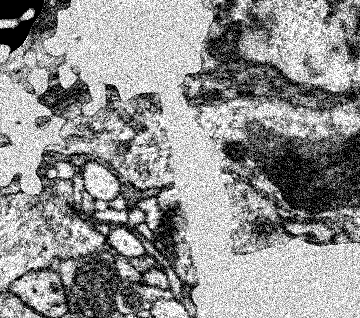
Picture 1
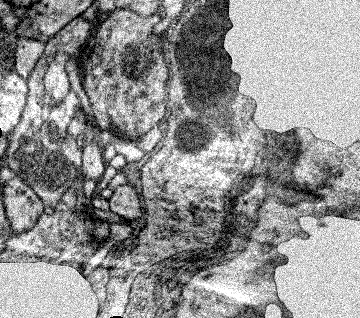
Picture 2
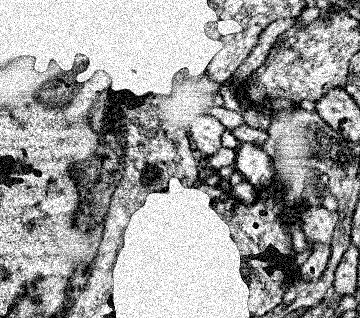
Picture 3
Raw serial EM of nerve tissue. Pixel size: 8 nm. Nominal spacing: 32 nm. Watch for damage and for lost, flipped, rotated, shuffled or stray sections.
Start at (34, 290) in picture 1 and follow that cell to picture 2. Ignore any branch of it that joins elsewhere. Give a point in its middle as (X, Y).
(23, 207)

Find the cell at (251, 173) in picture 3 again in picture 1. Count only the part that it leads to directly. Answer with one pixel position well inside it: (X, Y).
(123, 241)

